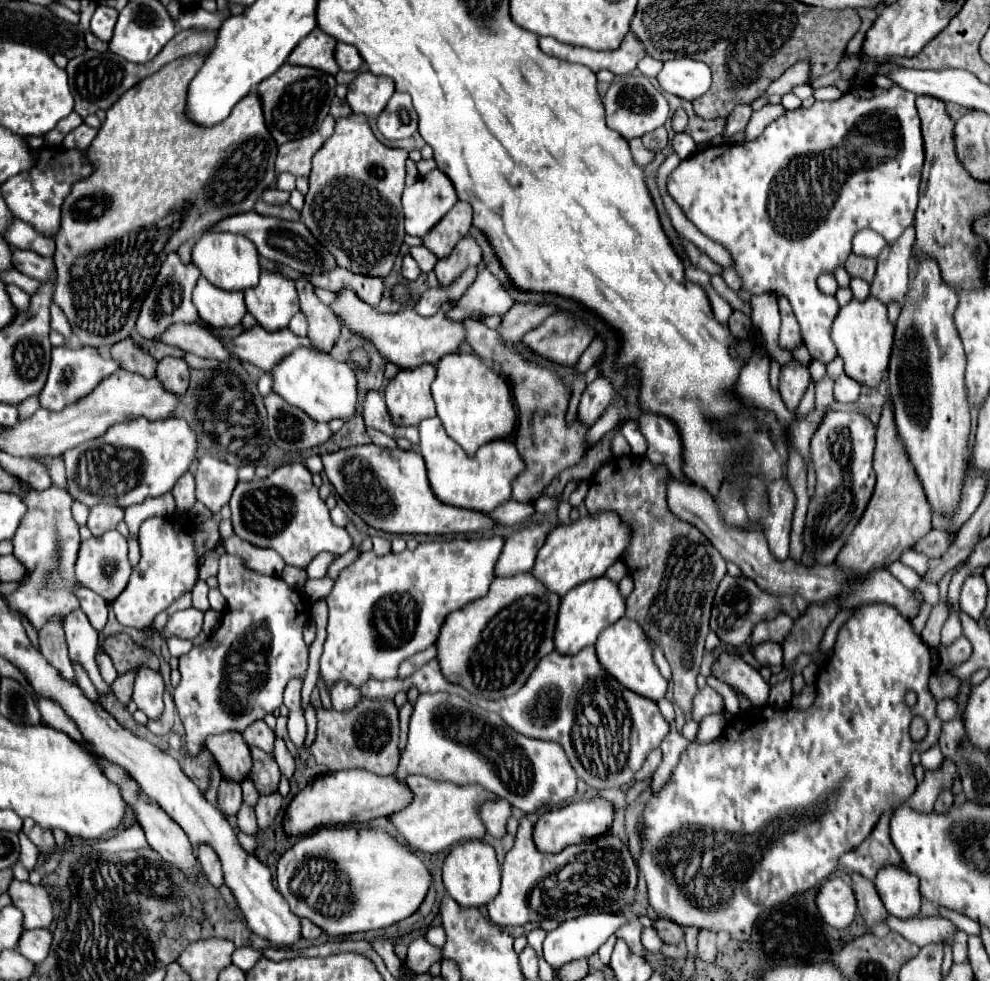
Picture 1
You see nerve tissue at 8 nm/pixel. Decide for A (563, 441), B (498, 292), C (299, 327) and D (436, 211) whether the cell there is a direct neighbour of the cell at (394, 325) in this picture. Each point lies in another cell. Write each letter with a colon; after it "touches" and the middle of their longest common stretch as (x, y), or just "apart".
A: touches (464, 330)
B: touches (451, 318)
C: apart
D: apart

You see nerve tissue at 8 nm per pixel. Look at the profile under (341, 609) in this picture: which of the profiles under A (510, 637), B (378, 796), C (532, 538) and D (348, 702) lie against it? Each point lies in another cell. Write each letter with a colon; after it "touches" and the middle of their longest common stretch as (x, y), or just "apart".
A: touches (460, 609)
B: apart
C: touches (498, 557)
D: touches (344, 682)

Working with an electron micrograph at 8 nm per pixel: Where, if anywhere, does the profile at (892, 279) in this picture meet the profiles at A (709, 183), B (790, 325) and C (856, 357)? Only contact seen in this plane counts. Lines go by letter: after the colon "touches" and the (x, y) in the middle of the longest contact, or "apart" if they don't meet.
A: touches (900, 235)
B: apart
C: touches (878, 299)

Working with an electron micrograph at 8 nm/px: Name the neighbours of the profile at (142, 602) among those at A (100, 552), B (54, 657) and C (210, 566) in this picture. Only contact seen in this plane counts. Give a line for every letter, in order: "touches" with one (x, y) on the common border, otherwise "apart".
A: touches (124, 588)
B: apart
C: touches (198, 569)

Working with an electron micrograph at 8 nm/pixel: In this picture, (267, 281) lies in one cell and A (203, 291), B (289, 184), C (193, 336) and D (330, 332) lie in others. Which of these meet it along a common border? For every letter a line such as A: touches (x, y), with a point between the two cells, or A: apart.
A: touches (244, 302)
B: apart
C: apart
D: touches (297, 295)

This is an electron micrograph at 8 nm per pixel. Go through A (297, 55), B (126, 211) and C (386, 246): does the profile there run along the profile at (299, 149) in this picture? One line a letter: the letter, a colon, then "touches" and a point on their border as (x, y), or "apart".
A: apart
B: touches (275, 161)
C: touches (320, 148)

